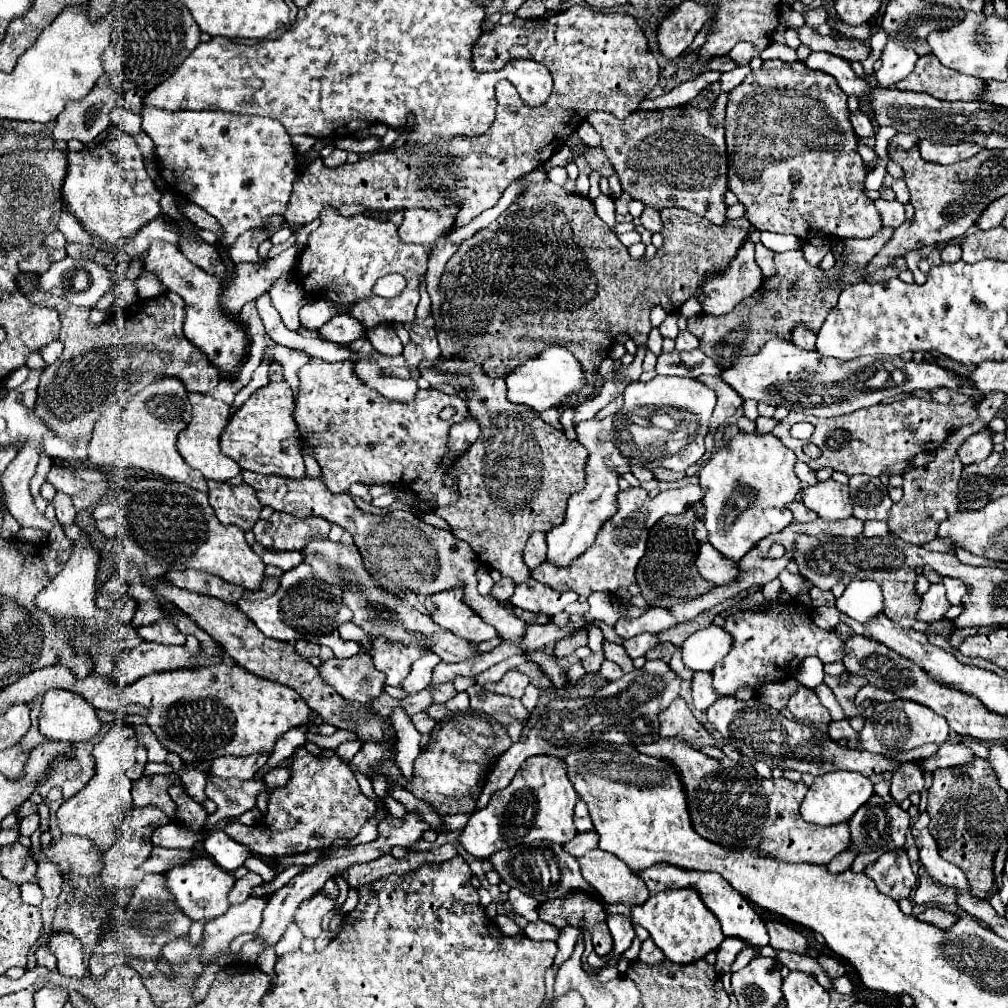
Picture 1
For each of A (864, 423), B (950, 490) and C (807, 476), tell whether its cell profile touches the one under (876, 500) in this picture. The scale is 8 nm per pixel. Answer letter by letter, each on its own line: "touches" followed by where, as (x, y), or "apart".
A: touches (865, 475)
B: touches (888, 512)
C: apart

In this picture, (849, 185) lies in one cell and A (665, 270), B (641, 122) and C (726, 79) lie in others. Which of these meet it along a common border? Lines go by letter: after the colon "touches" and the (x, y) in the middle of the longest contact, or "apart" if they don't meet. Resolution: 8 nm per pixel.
A: touches (748, 221)
B: touches (726, 158)
C: touches (741, 82)

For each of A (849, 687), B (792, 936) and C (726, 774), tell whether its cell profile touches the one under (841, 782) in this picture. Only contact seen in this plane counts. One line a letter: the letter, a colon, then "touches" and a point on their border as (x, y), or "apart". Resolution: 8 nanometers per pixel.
A: apart
B: apart
C: touches (811, 822)

